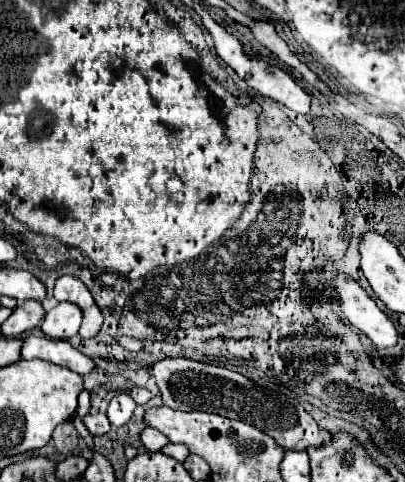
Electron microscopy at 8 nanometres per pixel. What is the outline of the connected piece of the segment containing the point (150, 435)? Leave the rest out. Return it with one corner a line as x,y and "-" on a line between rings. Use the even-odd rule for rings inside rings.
145,427
145,429
143,429
141,441
143,441
143,445
145,445
149,451
159,451
163,445
169,443
169,439
167,439
163,433
155,431
153,427

